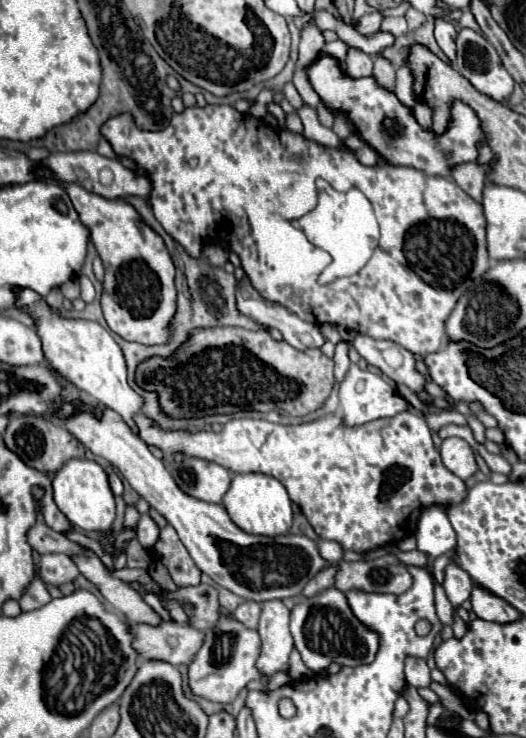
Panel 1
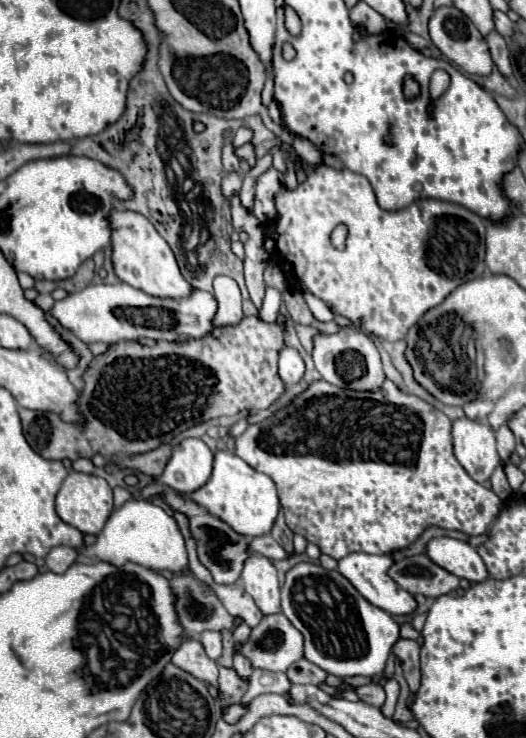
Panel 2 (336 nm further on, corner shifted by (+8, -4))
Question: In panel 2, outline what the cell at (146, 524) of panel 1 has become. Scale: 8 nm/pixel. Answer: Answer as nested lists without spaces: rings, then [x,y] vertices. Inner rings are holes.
[[[127,501],[123,507],[115,509],[103,531],[97,535],[97,543],[83,547],[81,553],[99,561],[109,561],[117,567],[125,561],[159,571],[183,571],[187,567],[185,541],[175,519],[149,501]]]

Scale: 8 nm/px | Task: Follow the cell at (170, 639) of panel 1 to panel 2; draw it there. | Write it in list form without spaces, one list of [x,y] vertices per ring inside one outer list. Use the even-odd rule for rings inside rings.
[[[205,631],[201,635],[201,643],[205,647],[205,653],[209,659],[217,659],[221,655],[221,633],[217,631]]]

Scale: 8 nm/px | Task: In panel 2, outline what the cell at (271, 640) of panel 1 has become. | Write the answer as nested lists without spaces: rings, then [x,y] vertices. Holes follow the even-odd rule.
[[[251,555],[243,567],[241,581],[263,615],[273,615],[281,611],[277,571],[267,557]]]

